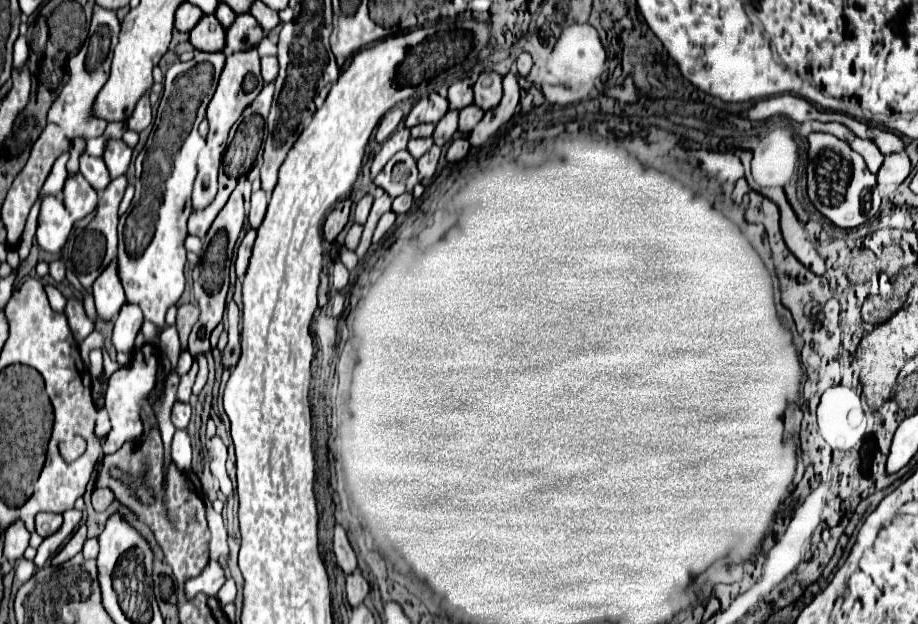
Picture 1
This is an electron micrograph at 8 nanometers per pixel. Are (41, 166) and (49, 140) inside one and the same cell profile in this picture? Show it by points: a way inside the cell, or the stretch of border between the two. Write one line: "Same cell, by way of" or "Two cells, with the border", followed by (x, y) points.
Same cell, by way of (51, 154)

